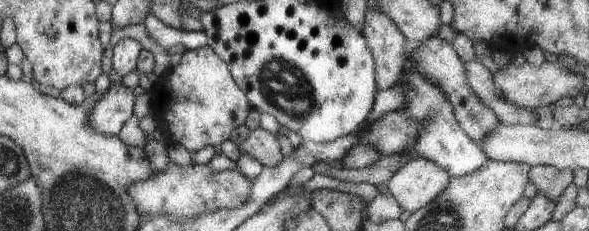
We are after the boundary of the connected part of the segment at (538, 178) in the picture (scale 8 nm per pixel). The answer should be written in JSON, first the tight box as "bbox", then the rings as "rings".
{"bbox":[529,165,573,201],"rings":[[[551,165],[534,166],[529,171],[529,182],[536,185],[539,193],[557,201],[566,188],[573,184],[573,171]]]}

